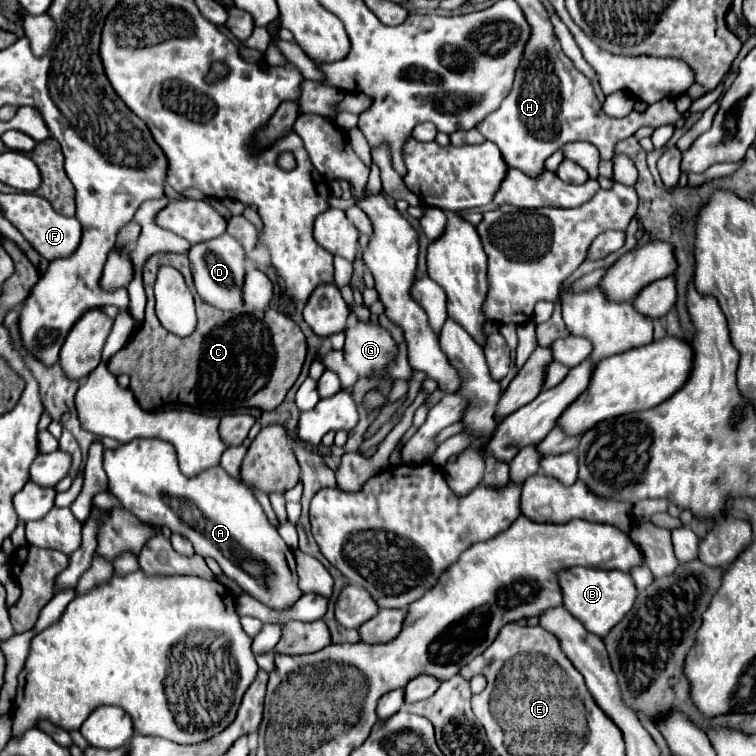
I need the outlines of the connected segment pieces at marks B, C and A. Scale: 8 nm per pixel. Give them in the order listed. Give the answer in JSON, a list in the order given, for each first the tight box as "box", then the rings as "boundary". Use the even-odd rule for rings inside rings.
[{"box":[559,568,637,636],"boundary":[[[571,568],[559,574],[559,584],[563,588],[565,608],[593,634],[605,636],[619,620],[625,618],[629,608],[633,608],[637,598],[637,588],[631,574],[621,570],[595,570],[595,568]]]},{"box":[109,254,307,412],"boundary":[[[153,254],[143,266],[143,284],[147,292],[145,320],[125,348],[109,360],[109,370],[115,376],[127,374],[131,378],[129,388],[143,410],[155,410],[165,402],[181,402],[195,408],[223,412],[237,408],[259,408],[263,412],[275,410],[299,378],[305,362],[307,344],[299,326],[277,310],[217,310],[197,296],[197,330],[187,338],[179,338],[161,326],[153,310],[153,284],[161,262],[177,268],[187,280],[189,290],[195,294],[185,254]]]},{"box":[103,438,303,610],"boundary":[[[137,438],[129,444],[119,446],[117,450],[105,450],[103,466],[109,476],[109,492],[115,494],[131,514],[135,514],[143,522],[149,520],[155,526],[167,524],[171,532],[179,532],[189,538],[195,552],[199,556],[215,558],[225,576],[235,580],[245,594],[275,610],[285,610],[303,596],[297,584],[297,574],[293,574],[287,564],[285,552],[289,550],[289,546],[279,536],[277,528],[269,522],[253,492],[245,484],[233,480],[221,466],[209,468],[195,478],[185,478],[179,470],[175,448],[169,442],[153,438]]]}]

